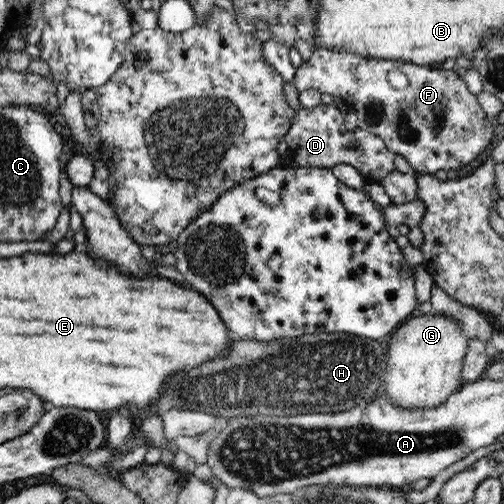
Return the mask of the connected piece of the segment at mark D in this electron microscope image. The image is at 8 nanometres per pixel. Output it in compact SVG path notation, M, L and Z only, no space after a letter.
M285 81L283 89L287 103L296 111L295 119L283 138L289 145L288 159L295 160L298 166L328 169L332 169L337 164L350 164L371 182L381 182L392 170L395 170L396 153L372 132L359 127L347 129L344 124L346 110L338 109L334 104L325 105L322 102L318 106L304 108L299 104L299 92L295 86Z

